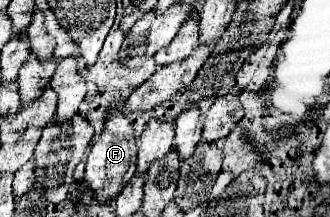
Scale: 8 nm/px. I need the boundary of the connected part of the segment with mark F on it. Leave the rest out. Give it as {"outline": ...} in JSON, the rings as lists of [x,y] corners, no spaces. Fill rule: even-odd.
{"outline":[[[113,109],[107,113],[107,123],[103,127],[101,137],[91,147],[83,181],[97,193],[97,201],[113,201],[121,193],[125,183],[135,175],[135,165],[137,165],[137,141],[133,125],[129,119],[125,119],[125,115],[119,109]]]}

